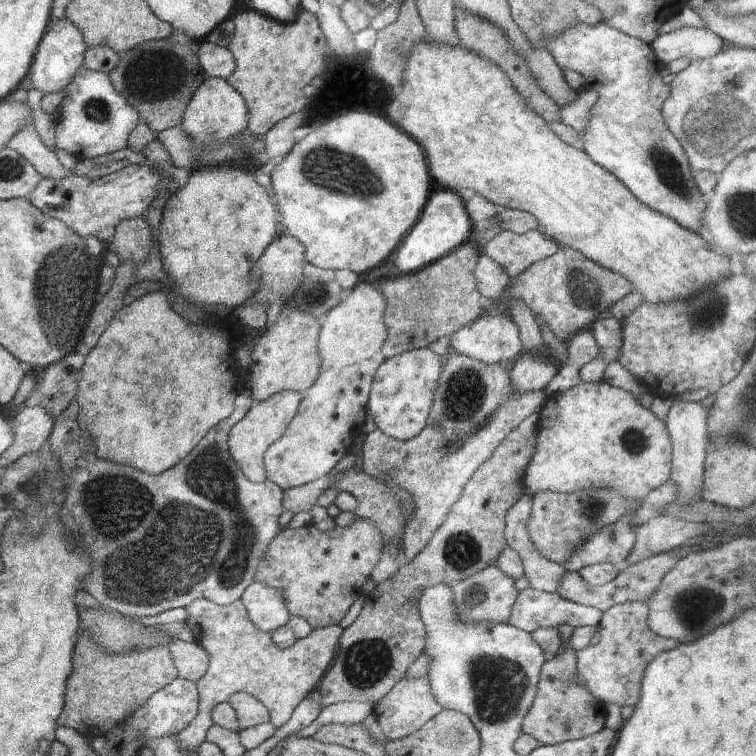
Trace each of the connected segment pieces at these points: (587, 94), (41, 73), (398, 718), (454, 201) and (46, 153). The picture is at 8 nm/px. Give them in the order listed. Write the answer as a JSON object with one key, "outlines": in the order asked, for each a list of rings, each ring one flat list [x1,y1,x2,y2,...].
{"outlines":[[[583,86,578,90,578,98,570,105,561,108,561,122,584,135,589,124,591,108,599,99,599,92]],[[53,17,48,26,29,68,33,88,41,90,46,95,65,90,66,85,71,83,73,76,83,65,83,58,88,47,84,42,83,34,68,19]],[[404,677,374,706,372,714,376,716,386,741,393,741,414,734,419,728,422,728,423,724,426,724,427,720,436,716,442,709,432,694,430,683,426,677,419,679]],[[446,189,430,194,418,222,410,228,410,232,406,233,391,258,402,272,411,273,420,270,436,262,454,248,469,242,473,228,474,224,457,192]],[[33,122,14,135,8,146,26,158,46,179,62,179,70,172,58,161,56,153,44,145,34,130]]]}

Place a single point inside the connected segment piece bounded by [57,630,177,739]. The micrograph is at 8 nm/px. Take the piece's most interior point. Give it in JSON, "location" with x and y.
{"location":[104,688]}

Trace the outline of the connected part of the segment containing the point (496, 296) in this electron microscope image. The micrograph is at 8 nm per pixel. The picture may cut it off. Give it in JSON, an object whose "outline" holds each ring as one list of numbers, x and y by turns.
{"outline":[[484,252,480,253,475,268,475,277,479,293,484,300,498,301,504,294,502,290,507,289,511,278,503,266,494,262]]}

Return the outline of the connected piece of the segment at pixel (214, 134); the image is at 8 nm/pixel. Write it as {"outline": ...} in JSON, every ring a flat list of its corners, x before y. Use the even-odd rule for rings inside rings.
{"outline":[[209,77,194,91,179,126,197,148,195,164,200,167,232,165,232,160,243,155,239,136,246,133,248,109,242,95,226,79]]}

